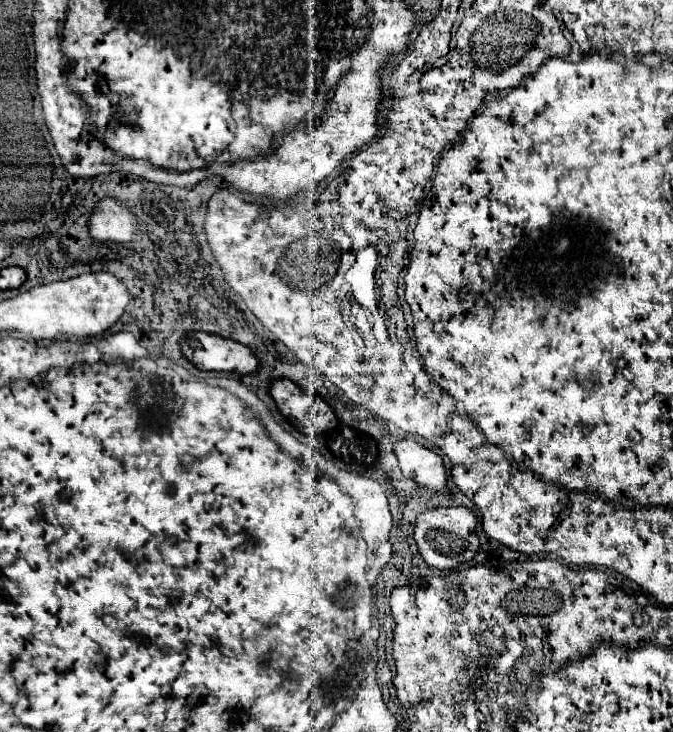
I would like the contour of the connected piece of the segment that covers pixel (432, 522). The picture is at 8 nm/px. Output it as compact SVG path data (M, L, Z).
M437 507L421 513L415 525L415 541L423 561L437 569L455 569L461 563L473 559L479 551L479 537L475 535L477 519L471 509L465 507Z

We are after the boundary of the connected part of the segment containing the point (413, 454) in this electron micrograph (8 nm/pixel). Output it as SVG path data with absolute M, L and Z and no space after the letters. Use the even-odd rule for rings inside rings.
M401 439L393 445L399 467L405 477L433 489L443 491L447 485L445 465L437 453L413 439Z

